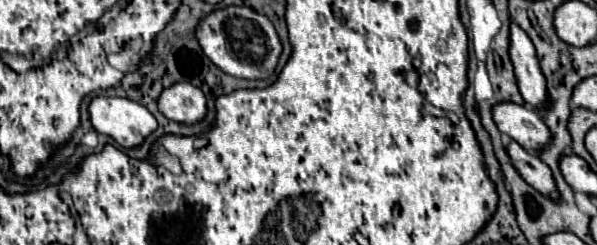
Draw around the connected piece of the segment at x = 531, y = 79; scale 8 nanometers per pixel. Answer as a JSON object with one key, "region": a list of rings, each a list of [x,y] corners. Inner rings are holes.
{"region":[[[510,21],[510,59],[514,65],[516,85],[526,103],[534,107],[542,107],[546,103],[546,79],[540,71],[536,51],[528,35]]]}

